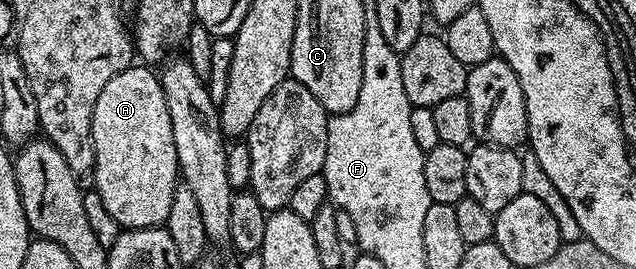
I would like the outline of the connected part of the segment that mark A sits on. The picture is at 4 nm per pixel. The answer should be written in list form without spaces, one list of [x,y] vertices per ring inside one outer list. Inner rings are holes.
[[[132,65],[117,73],[117,77],[101,89],[101,97],[97,97],[91,132],[95,150],[93,187],[105,209],[109,209],[113,221],[117,221],[123,229],[164,226],[173,202],[173,189],[181,181],[181,176],[177,145],[173,145],[173,125],[169,125],[169,105],[165,105],[165,93],[159,84],[158,74],[147,65]]]

